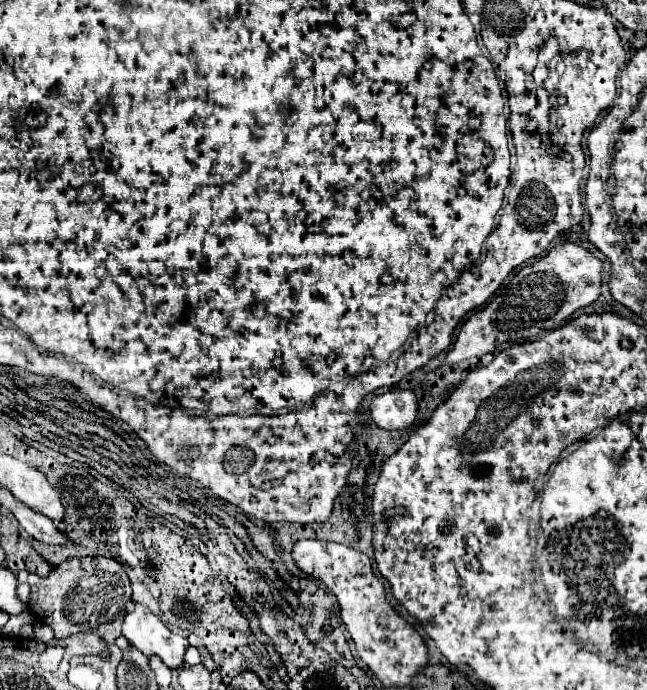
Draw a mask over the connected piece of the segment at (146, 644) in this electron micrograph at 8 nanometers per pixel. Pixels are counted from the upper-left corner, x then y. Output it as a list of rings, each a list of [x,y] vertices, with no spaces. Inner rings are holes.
[[[137,604],[135,610],[125,616],[123,636],[147,658],[157,656],[171,670],[181,668],[185,650],[189,648],[183,636],[173,634],[153,612],[141,604]]]

